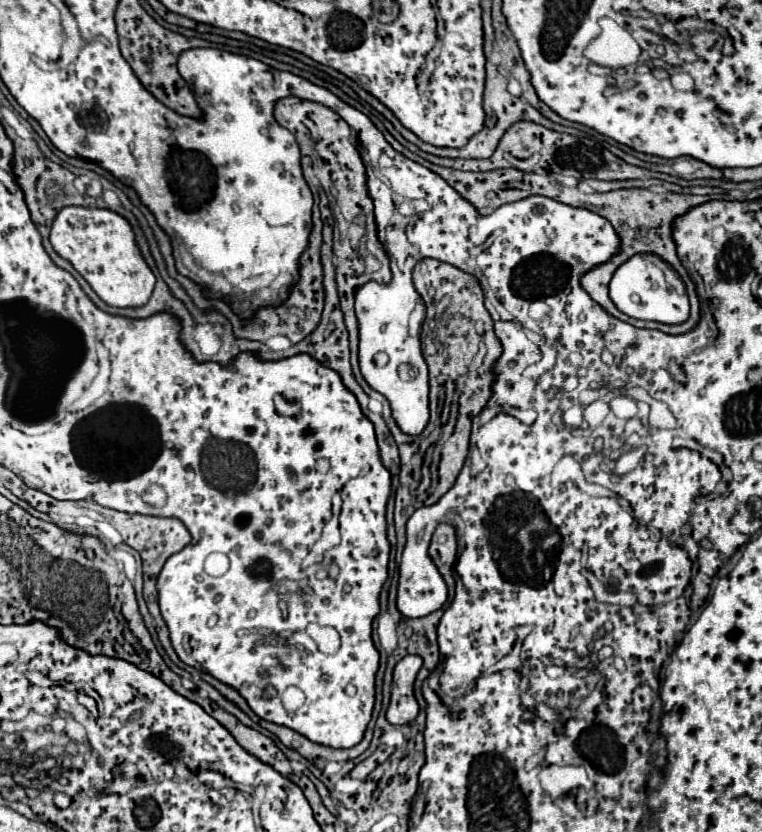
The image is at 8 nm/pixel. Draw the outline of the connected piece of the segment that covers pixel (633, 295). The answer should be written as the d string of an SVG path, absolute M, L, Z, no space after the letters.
M635 255L623 263L609 283L609 295L621 313L635 319L669 325L679 325L689 319L689 297L685 285L672 266L657 255Z

